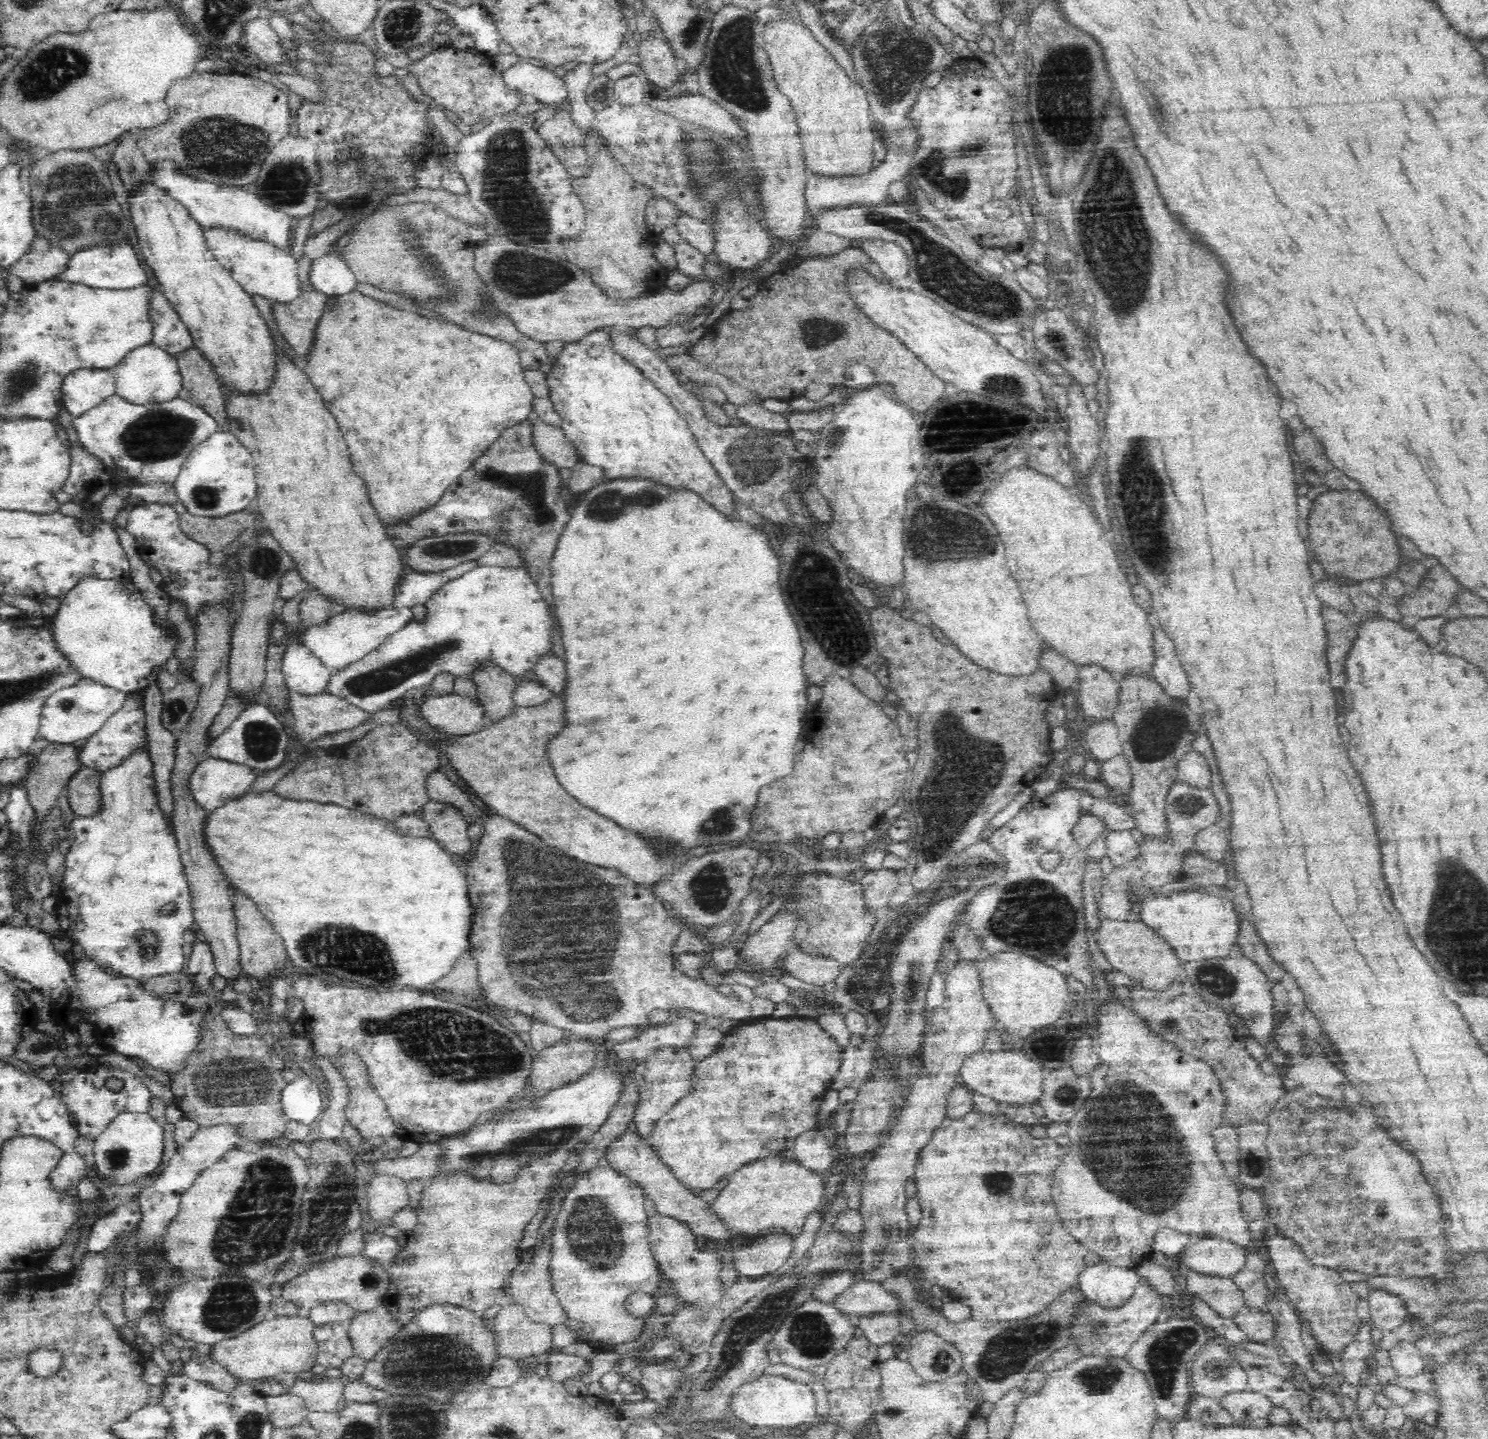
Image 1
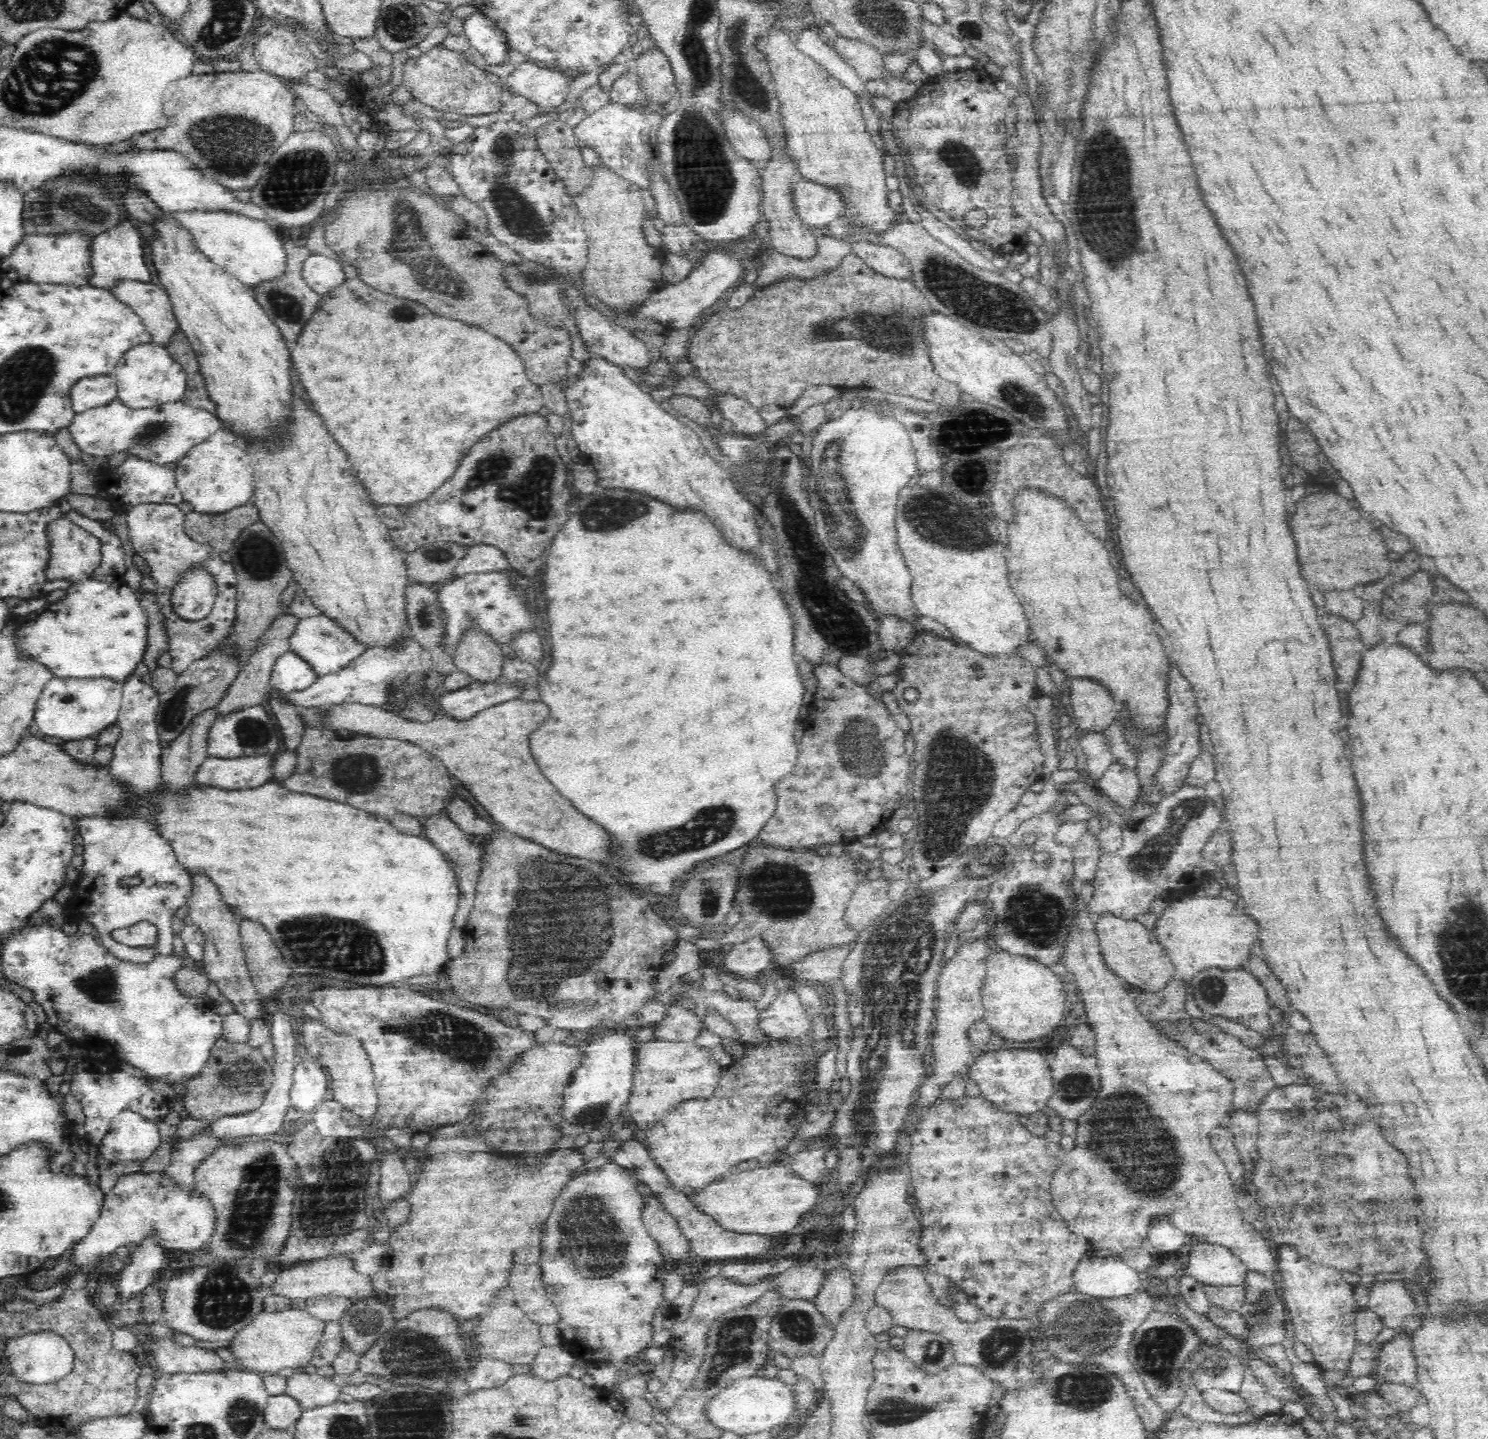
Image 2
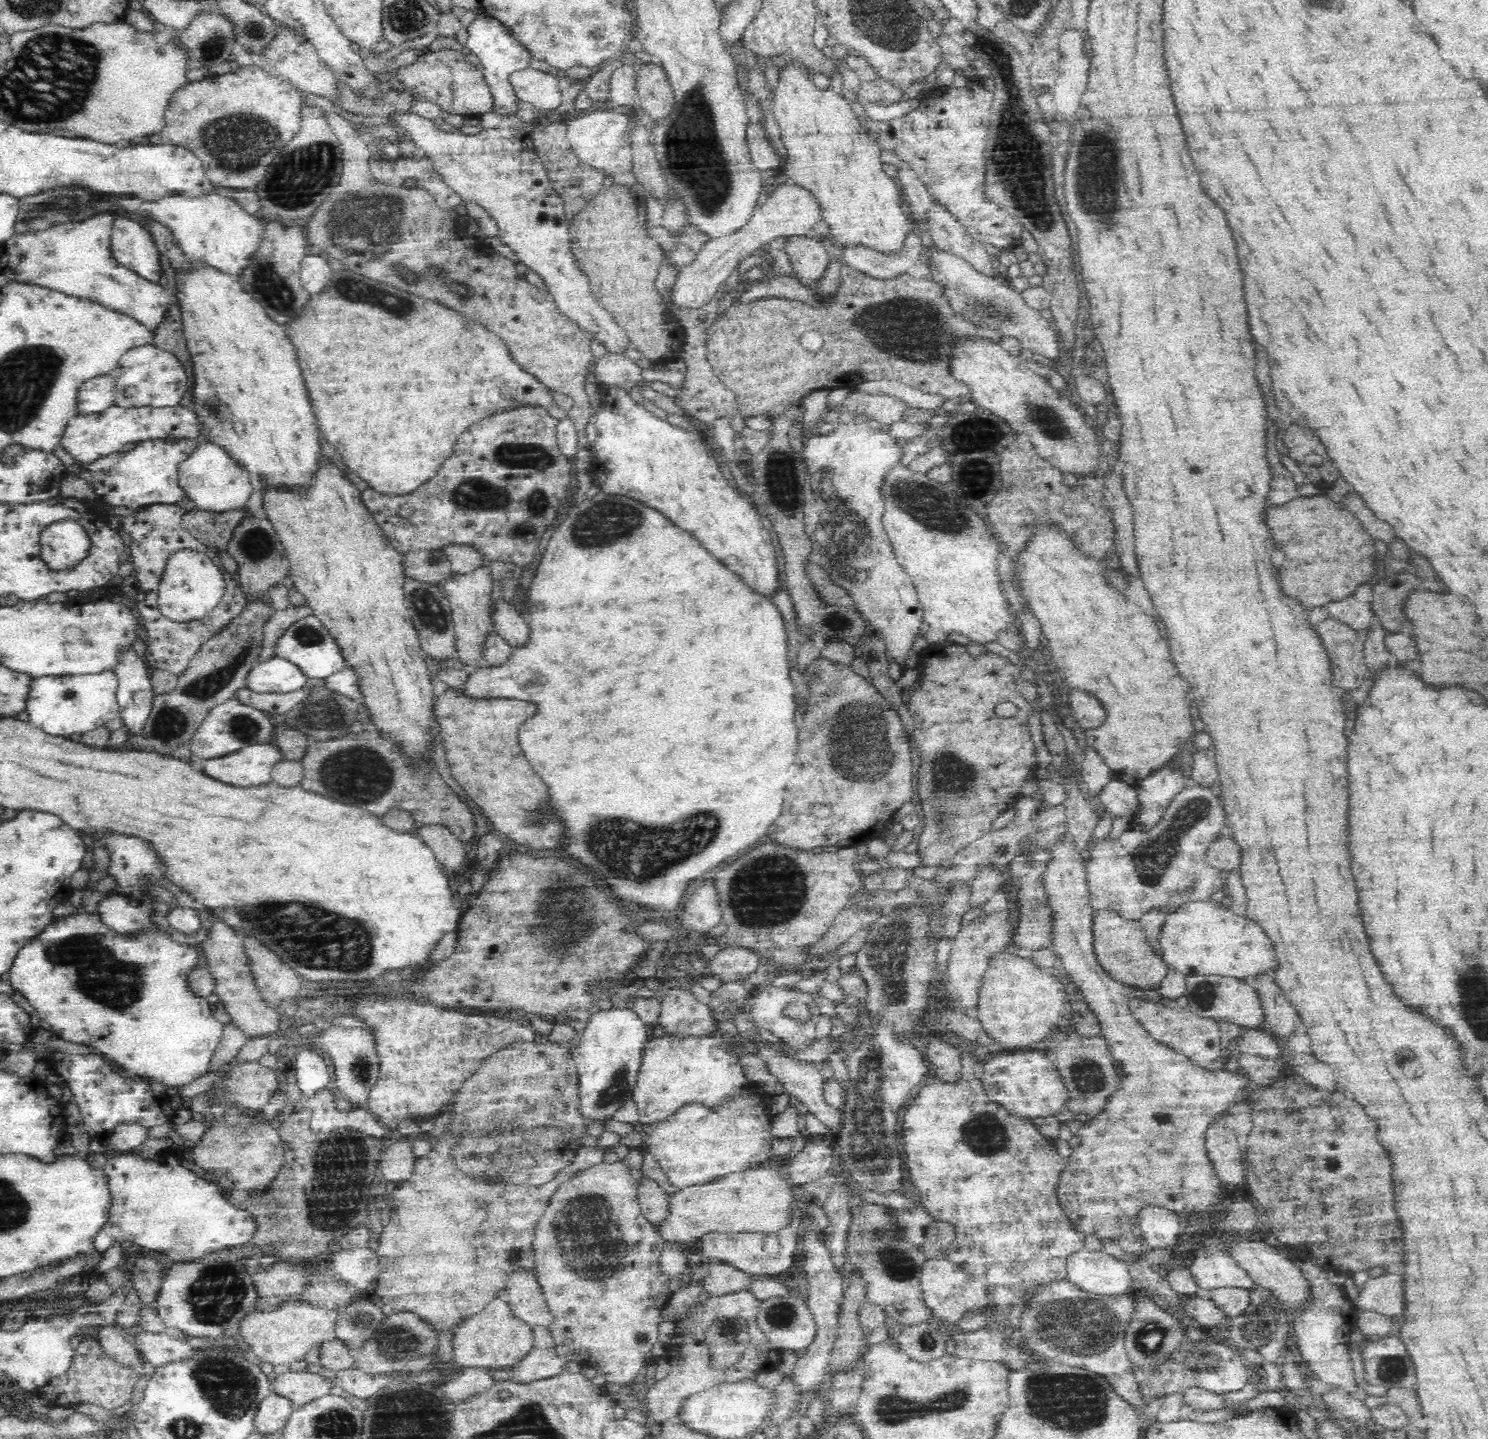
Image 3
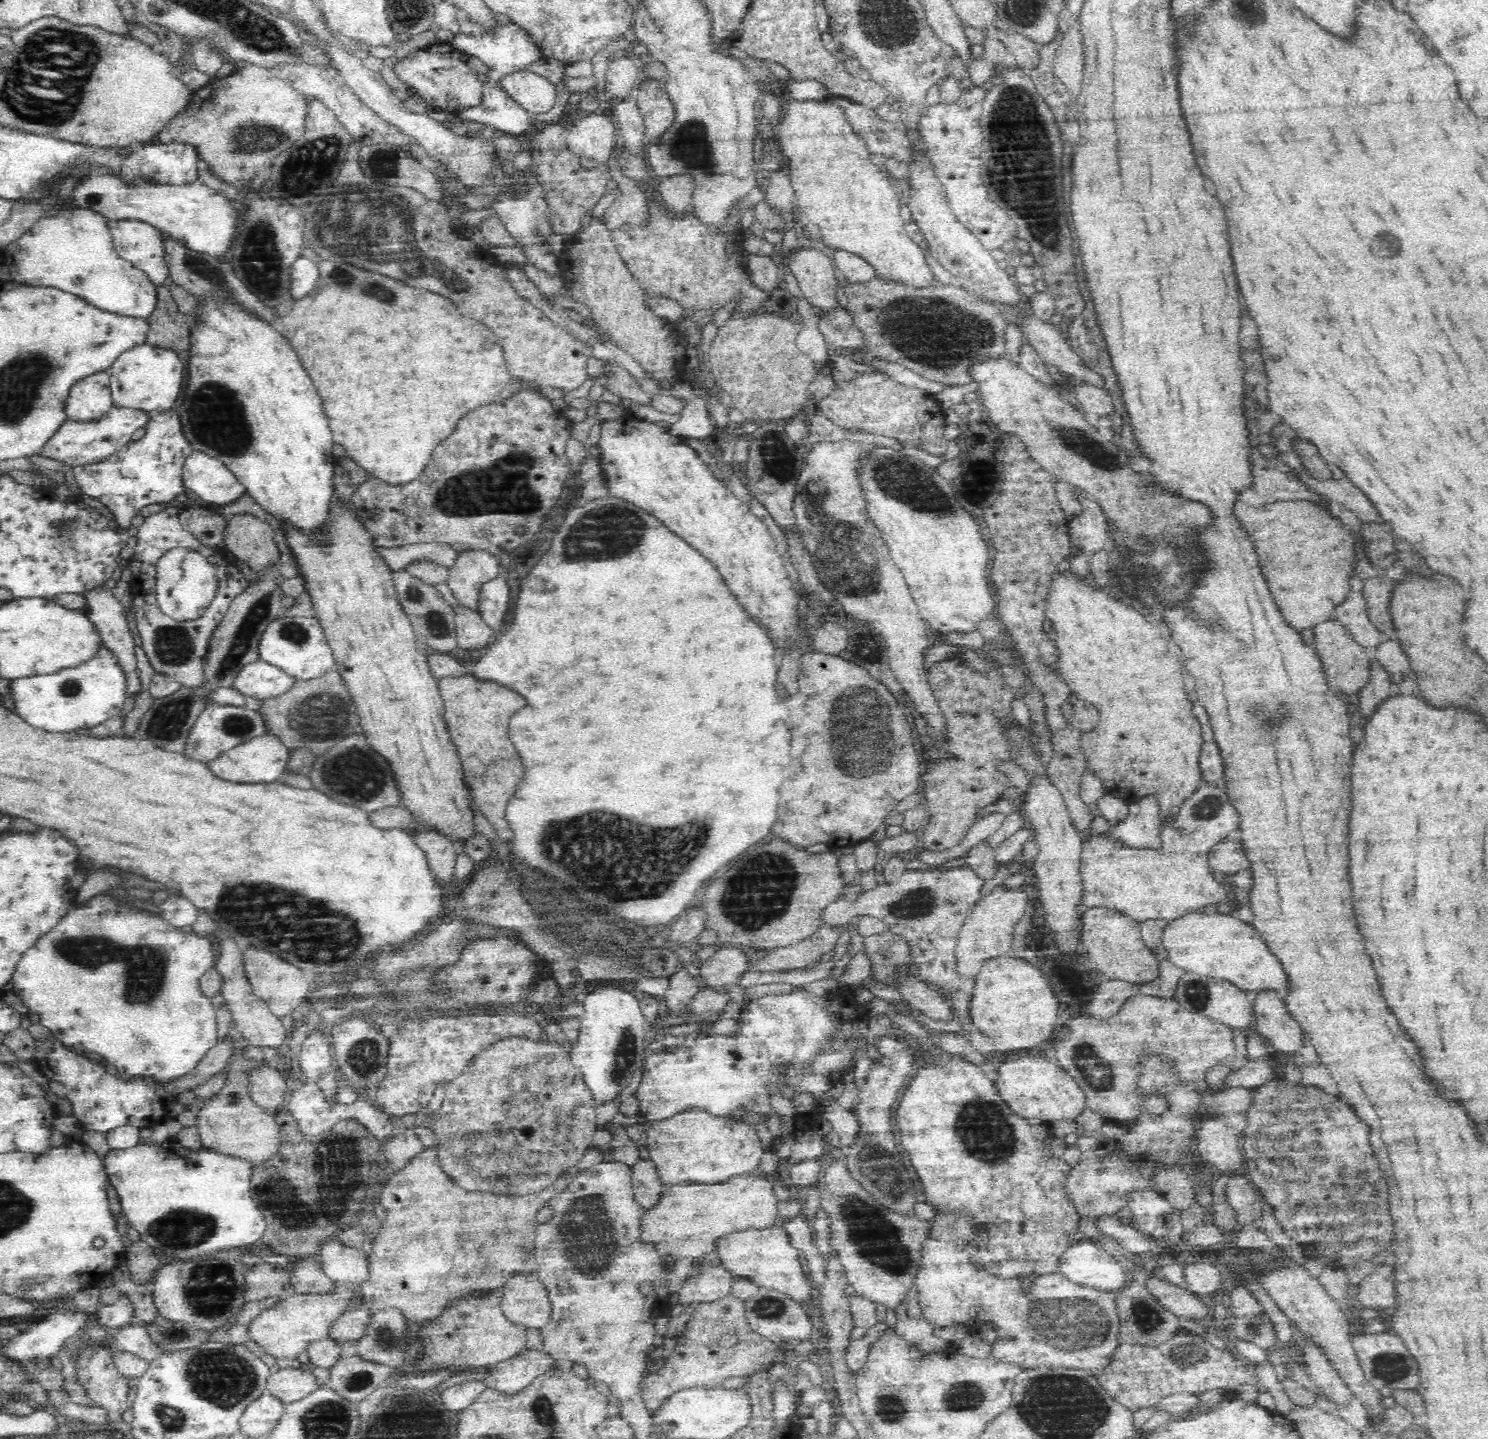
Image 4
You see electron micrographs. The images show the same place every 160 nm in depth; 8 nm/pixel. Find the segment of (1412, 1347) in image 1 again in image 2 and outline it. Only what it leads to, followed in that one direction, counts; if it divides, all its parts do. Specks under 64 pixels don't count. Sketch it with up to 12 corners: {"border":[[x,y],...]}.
{"border":[[1409,1336],[1377,1347],[1374,1377],[1417,1387]]}

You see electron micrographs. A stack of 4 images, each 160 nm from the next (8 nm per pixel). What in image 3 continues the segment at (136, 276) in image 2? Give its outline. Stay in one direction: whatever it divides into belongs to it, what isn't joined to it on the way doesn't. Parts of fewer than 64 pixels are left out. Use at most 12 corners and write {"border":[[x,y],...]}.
{"border":[[115,218],[110,248],[120,263],[155,283],[156,241],[138,221]]}

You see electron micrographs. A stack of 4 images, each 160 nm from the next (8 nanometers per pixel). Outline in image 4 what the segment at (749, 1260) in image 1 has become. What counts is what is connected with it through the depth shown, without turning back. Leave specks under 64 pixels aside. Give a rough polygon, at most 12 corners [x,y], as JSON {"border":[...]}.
{"border":[[722,1266],[692,1269],[679,1303],[709,1303],[728,1296],[733,1274]]}

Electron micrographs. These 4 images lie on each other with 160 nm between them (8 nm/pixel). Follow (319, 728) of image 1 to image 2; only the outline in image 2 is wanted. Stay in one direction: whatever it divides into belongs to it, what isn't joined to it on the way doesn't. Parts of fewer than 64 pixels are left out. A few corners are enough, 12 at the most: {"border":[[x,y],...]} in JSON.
{"border":[[544,702],[430,722],[328,705],[345,735],[437,756],[501,831],[606,862],[606,834],[530,754]]}

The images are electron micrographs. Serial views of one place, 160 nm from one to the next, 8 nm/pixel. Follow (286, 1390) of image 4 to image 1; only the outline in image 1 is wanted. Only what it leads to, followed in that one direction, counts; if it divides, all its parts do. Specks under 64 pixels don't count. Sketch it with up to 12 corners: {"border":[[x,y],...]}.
{"border":[[297,1378],[289,1392],[309,1411],[338,1408],[344,1387],[339,1378]]}

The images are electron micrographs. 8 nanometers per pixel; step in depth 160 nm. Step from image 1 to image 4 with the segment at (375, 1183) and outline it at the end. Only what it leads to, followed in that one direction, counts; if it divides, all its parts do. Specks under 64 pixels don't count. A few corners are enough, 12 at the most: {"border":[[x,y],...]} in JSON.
{"border":[[414,1128],[383,1142],[394,1170],[425,1149]]}

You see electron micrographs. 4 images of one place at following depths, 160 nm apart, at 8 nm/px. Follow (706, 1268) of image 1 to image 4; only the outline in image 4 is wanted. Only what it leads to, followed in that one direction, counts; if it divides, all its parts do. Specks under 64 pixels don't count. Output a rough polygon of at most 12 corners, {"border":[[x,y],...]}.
{"border":[[652,1159],[631,1166],[633,1193],[643,1211],[666,1188]]}

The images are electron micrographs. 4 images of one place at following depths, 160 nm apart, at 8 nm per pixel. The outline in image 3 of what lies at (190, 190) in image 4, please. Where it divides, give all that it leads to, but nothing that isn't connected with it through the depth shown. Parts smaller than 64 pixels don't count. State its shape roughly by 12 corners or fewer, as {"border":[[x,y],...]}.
{"border":[[216,192],[110,194],[195,262],[237,277],[262,224]]}

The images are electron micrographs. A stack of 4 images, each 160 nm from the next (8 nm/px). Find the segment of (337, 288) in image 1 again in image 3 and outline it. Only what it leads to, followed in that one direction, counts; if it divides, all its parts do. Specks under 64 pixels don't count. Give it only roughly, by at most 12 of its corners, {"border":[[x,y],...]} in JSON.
{"border":[[308,253],[299,271],[310,295],[322,292],[333,270],[323,253]]}

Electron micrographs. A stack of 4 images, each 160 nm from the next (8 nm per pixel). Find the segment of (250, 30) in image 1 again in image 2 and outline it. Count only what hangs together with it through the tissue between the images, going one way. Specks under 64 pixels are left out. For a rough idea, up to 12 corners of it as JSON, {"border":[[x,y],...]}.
{"border":[[280,25],[254,43],[260,68],[285,81],[318,70],[293,28]]}

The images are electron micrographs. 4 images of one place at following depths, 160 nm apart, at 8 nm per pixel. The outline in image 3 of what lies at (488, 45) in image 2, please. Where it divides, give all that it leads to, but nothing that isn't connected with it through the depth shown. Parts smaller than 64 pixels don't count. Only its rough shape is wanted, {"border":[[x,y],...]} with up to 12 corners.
{"border":[[478,15],[466,48],[480,59],[491,111],[513,119],[520,99],[509,76],[531,53],[502,22]]}

